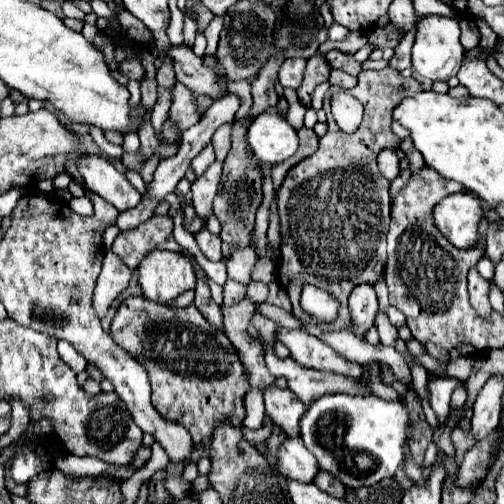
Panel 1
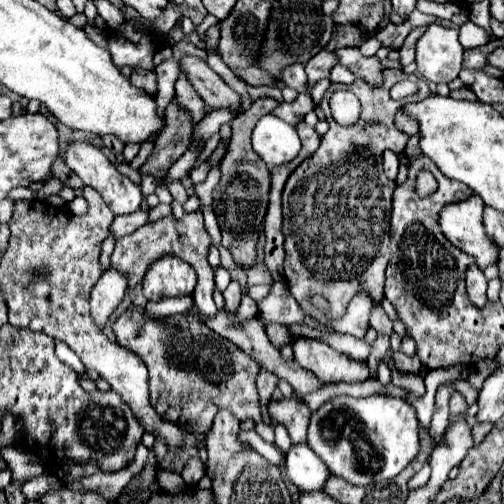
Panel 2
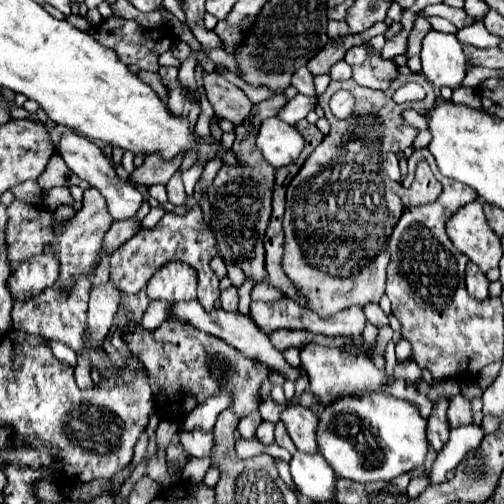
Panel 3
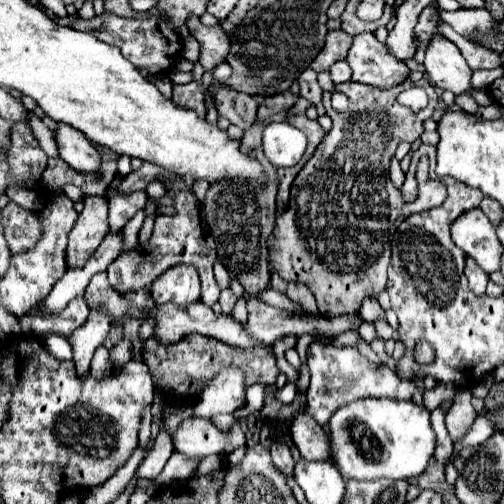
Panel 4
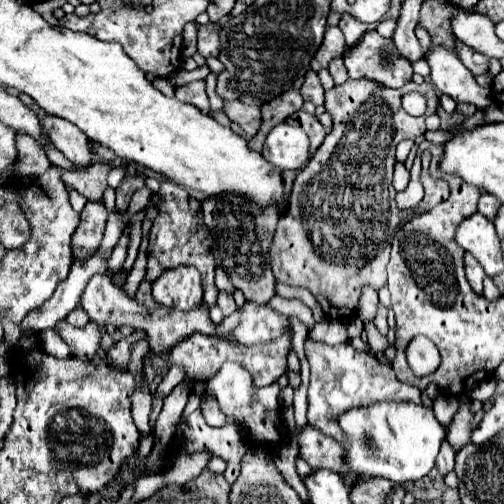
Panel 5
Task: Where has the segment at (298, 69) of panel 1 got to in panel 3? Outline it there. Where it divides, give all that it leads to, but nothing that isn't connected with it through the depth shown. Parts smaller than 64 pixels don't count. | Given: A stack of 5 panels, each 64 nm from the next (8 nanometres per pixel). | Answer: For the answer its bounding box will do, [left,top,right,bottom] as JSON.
[292,66,316,98]

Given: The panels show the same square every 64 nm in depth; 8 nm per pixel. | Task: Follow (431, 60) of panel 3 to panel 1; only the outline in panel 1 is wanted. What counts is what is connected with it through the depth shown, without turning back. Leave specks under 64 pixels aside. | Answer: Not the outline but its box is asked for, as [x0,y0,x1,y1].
[412,16,464,82]

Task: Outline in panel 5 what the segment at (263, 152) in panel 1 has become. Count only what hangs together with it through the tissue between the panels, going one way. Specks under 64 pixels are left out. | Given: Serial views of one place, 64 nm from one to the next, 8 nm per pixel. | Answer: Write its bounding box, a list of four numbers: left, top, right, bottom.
[262,122,312,170]

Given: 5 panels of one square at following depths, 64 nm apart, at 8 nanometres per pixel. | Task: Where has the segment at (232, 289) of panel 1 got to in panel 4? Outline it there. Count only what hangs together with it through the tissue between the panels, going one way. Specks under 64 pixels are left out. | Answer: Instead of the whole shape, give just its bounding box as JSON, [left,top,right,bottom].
[220,288,236,314]

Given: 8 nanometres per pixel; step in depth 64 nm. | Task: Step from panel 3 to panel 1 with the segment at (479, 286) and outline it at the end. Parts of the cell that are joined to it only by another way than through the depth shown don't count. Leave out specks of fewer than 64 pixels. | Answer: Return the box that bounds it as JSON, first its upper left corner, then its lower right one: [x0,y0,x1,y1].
[468,268,492,316]

